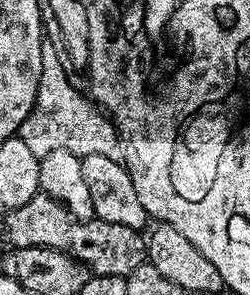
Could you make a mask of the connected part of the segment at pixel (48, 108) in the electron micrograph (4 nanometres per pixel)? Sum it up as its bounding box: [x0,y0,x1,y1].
[17,44,122,162]

